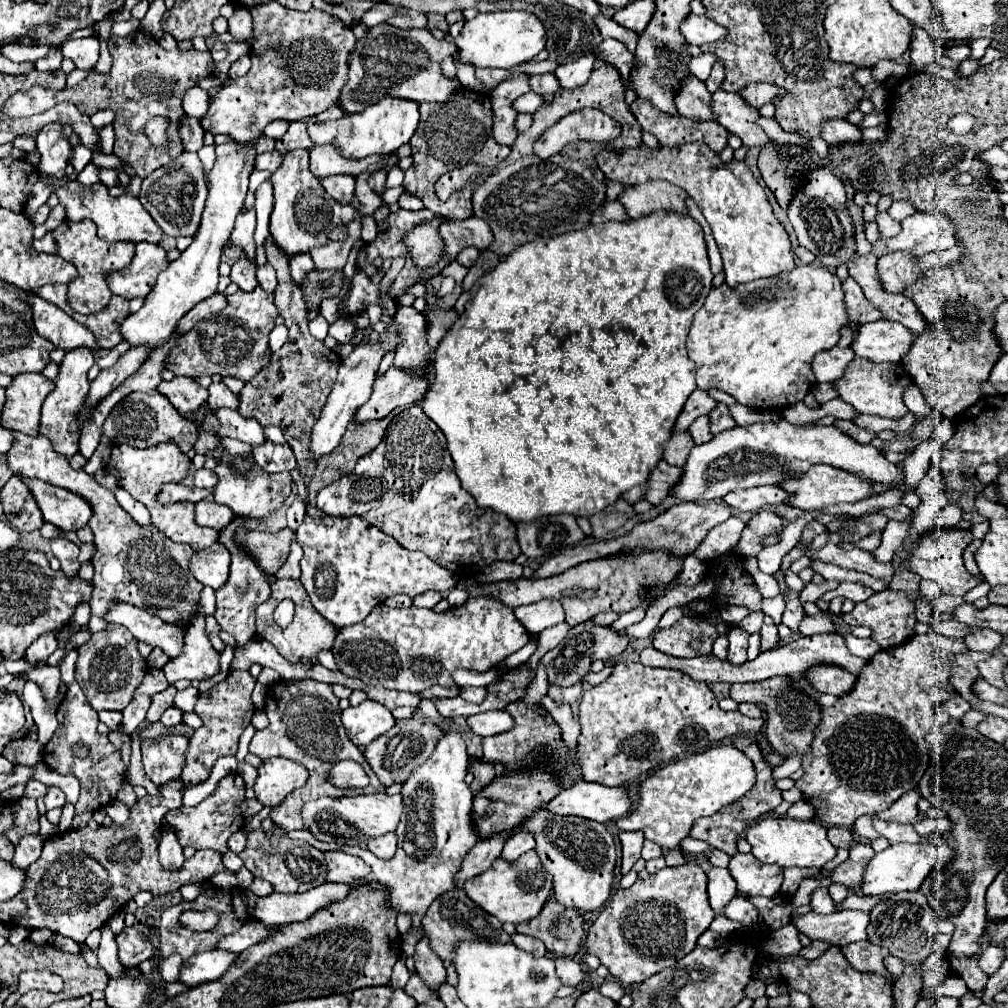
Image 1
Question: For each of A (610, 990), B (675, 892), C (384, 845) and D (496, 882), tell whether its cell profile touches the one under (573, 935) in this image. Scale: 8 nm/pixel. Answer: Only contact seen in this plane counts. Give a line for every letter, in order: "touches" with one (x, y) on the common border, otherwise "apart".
A: apart
B: touches (584, 940)
C: apart
D: touches (534, 916)

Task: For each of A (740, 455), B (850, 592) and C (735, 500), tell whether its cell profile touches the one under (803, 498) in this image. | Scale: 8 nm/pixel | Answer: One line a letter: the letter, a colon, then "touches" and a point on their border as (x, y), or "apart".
A: touches (831, 466)
B: apart
C: touches (785, 492)

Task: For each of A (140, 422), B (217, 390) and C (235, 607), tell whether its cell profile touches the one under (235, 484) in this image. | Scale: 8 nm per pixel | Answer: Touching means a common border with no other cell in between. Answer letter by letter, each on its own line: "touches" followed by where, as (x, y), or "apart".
A: apart
B: apart
C: touches (243, 515)

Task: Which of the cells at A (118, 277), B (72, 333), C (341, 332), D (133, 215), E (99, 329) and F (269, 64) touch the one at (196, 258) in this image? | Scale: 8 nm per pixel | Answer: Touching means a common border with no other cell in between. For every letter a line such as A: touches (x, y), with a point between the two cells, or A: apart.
A: touches (156, 279)
B: apart
C: apart
D: apart
E: touches (121, 325)
F: touches (240, 142)

